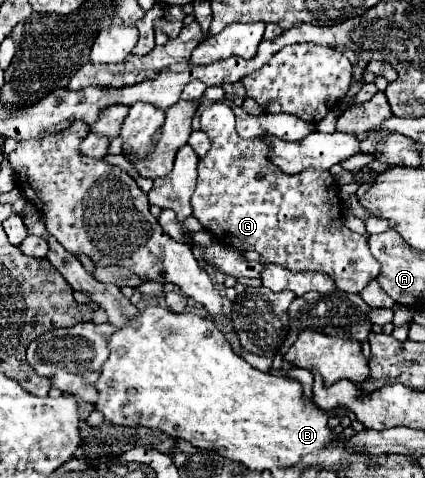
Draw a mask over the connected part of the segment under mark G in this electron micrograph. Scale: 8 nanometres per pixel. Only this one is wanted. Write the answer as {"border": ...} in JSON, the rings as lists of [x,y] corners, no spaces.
{"border":[[[215,102],[200,115],[202,131],[208,131],[212,141],[206,157],[198,161],[198,181],[192,195],[192,215],[204,229],[212,231],[216,241],[230,245],[238,251],[258,251],[264,261],[284,265],[292,271],[320,271],[326,273],[340,291],[360,293],[372,279],[378,277],[380,265],[372,257],[366,237],[352,233],[342,225],[342,201],[338,197],[338,185],[330,171],[306,169],[298,175],[282,173],[268,157],[268,135],[242,139],[234,129],[234,113],[224,103]]]}

